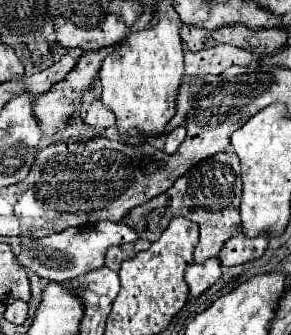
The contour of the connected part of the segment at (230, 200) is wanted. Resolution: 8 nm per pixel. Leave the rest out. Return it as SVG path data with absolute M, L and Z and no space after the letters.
M234 152L214 154L196 166L192 166L184 176L180 176L172 188L164 194L152 198L144 206L134 208L124 222L138 230L140 238L150 242L158 240L158 234L168 226L170 218L184 216L200 226L200 242L194 250L194 262L204 262L210 256L218 256L224 242L238 230L240 226L240 196L242 196L242 176L240 176L240 160Z

